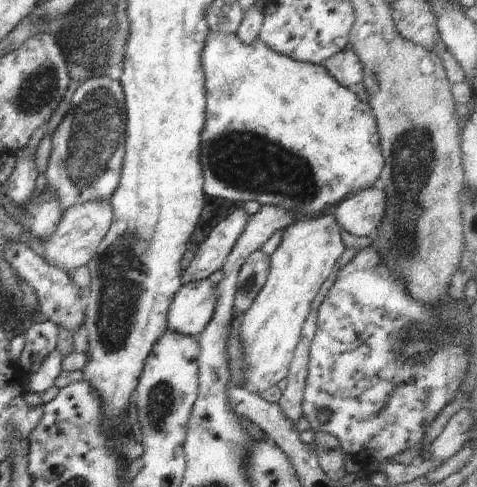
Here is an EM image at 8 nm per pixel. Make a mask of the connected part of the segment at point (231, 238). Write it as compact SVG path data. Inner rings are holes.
M241 207L209 232L199 249L194 252L190 264L183 269L181 281L184 285L207 279L210 274L223 268L229 252L242 234L249 218Z

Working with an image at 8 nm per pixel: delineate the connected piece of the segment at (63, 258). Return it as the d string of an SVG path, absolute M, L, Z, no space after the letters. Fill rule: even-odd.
M89 200L67 208L57 229L42 242L46 254L46 257L42 258L64 272L87 266L87 262L94 256L96 248L106 236L113 218L113 210L107 200Z

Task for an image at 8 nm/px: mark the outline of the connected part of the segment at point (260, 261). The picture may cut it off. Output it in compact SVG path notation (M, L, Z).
M262 249L255 250L246 258L238 273L234 312L238 311L242 316L251 307L266 282L270 263L270 257Z

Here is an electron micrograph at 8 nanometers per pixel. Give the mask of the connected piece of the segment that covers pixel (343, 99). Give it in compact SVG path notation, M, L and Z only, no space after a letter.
M208 31L201 54L201 65L205 78L205 121L200 131L199 158L204 174L203 189L206 196L230 200L230 202L248 202L256 200L261 205L276 205L295 214L300 220L304 217L320 215L339 203L343 198L360 192L363 188L374 187L380 176L385 160L381 151L378 125L373 110L368 103L358 99L356 93L332 78L322 65L301 63L277 53L274 49L256 37L250 44L243 43L239 36L222 31Z

